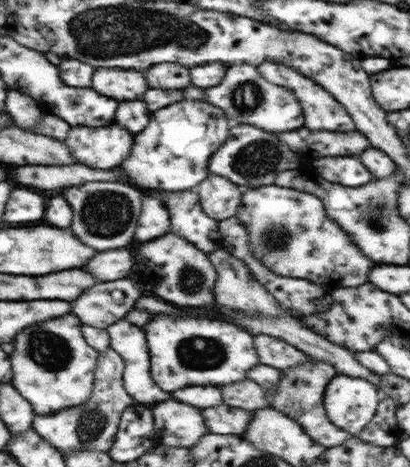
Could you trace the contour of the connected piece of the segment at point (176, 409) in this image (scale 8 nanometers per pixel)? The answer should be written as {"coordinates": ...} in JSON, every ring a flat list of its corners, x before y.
{"coordinates":[[164,400,150,408,155,430,169,447,194,447,210,434,204,414,184,402]]}

